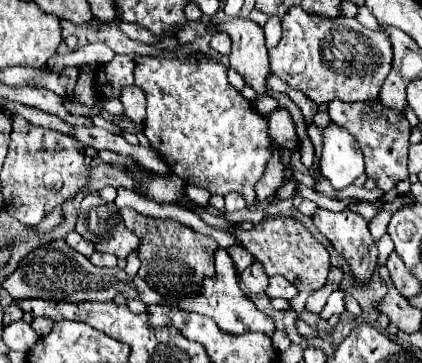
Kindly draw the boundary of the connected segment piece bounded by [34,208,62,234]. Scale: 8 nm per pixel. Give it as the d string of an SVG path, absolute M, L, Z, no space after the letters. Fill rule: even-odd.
M56 208L56 210L52 210L52 212L50 212L38 226L34 226L34 230L40 232L40 234L50 232L54 226L60 224L60 220L62 220L62 208Z

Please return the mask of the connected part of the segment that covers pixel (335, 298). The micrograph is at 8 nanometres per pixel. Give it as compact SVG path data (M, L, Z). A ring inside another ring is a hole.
M336 290L332 292L332 296L328 298L328 304L322 310L322 318L330 318L332 314L342 314L346 310L346 292L344 290Z

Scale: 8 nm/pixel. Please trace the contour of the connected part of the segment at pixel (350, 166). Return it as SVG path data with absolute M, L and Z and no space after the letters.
M332 124L324 130L324 152L320 160L322 174L336 190L342 190L364 174L364 160L356 140L340 126Z

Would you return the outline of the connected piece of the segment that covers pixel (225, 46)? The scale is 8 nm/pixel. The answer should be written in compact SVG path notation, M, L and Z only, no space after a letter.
M218 32L218 34L214 34L210 46L212 46L218 54L226 54L226 56L228 56L228 52L232 50L232 40L228 40L228 34L226 34L226 32Z

